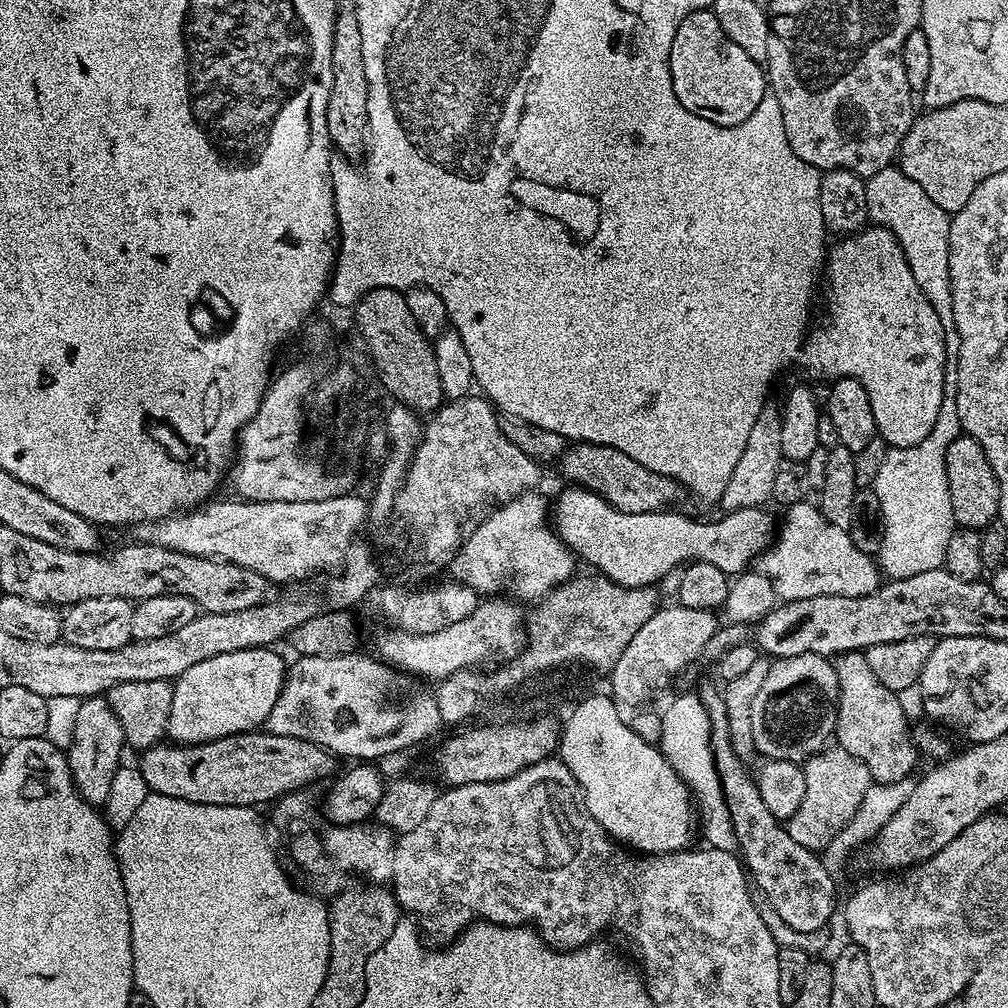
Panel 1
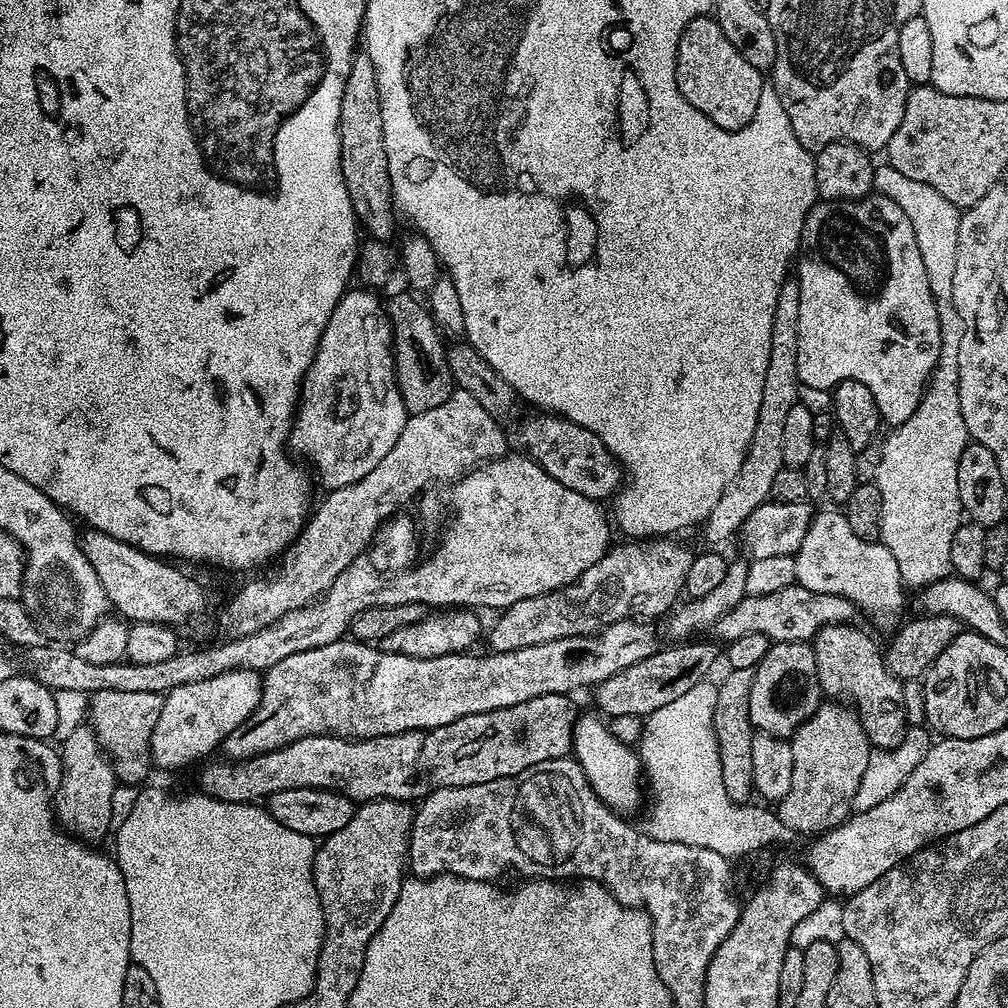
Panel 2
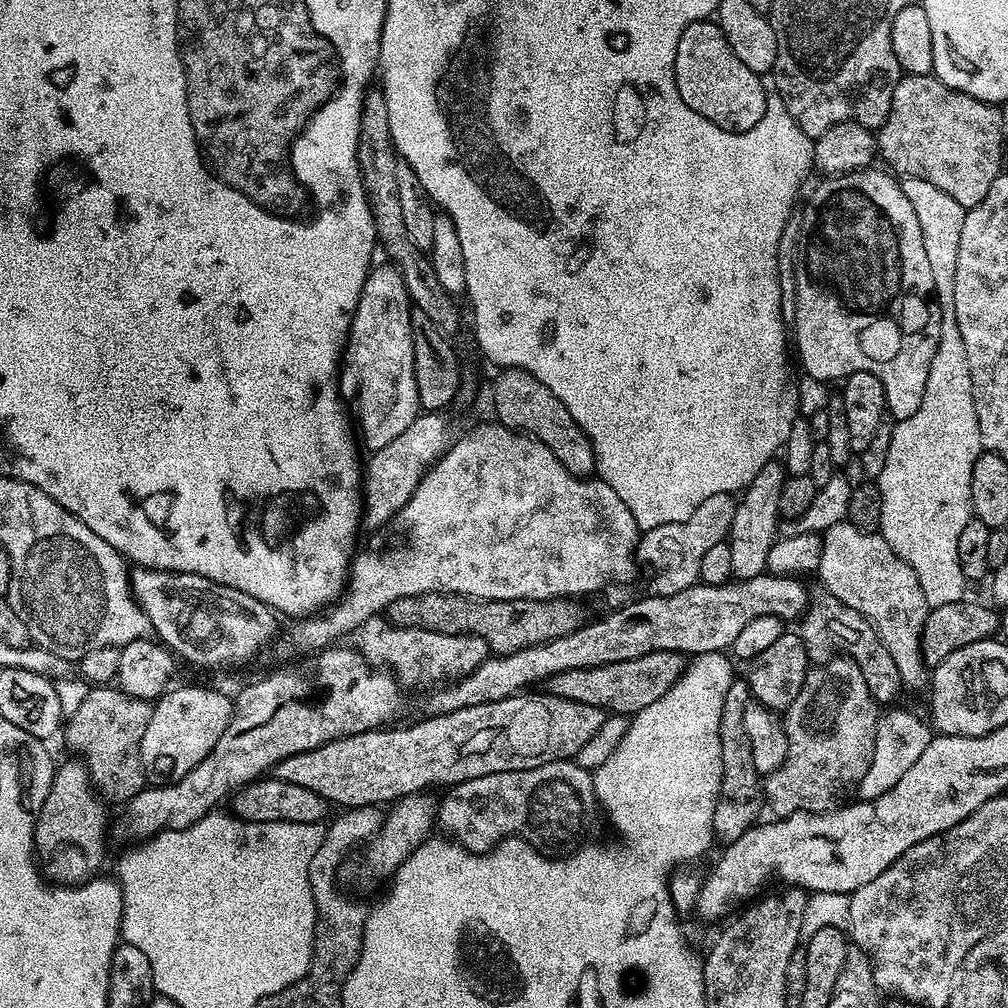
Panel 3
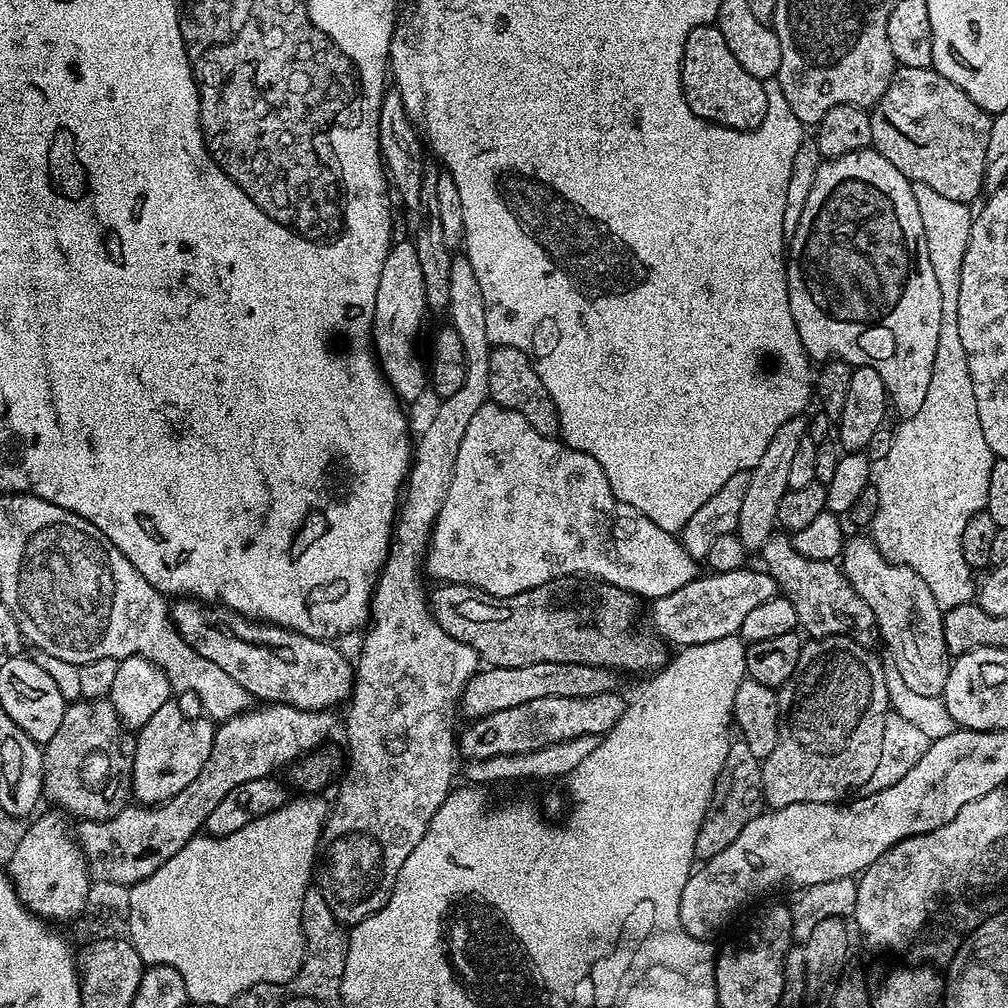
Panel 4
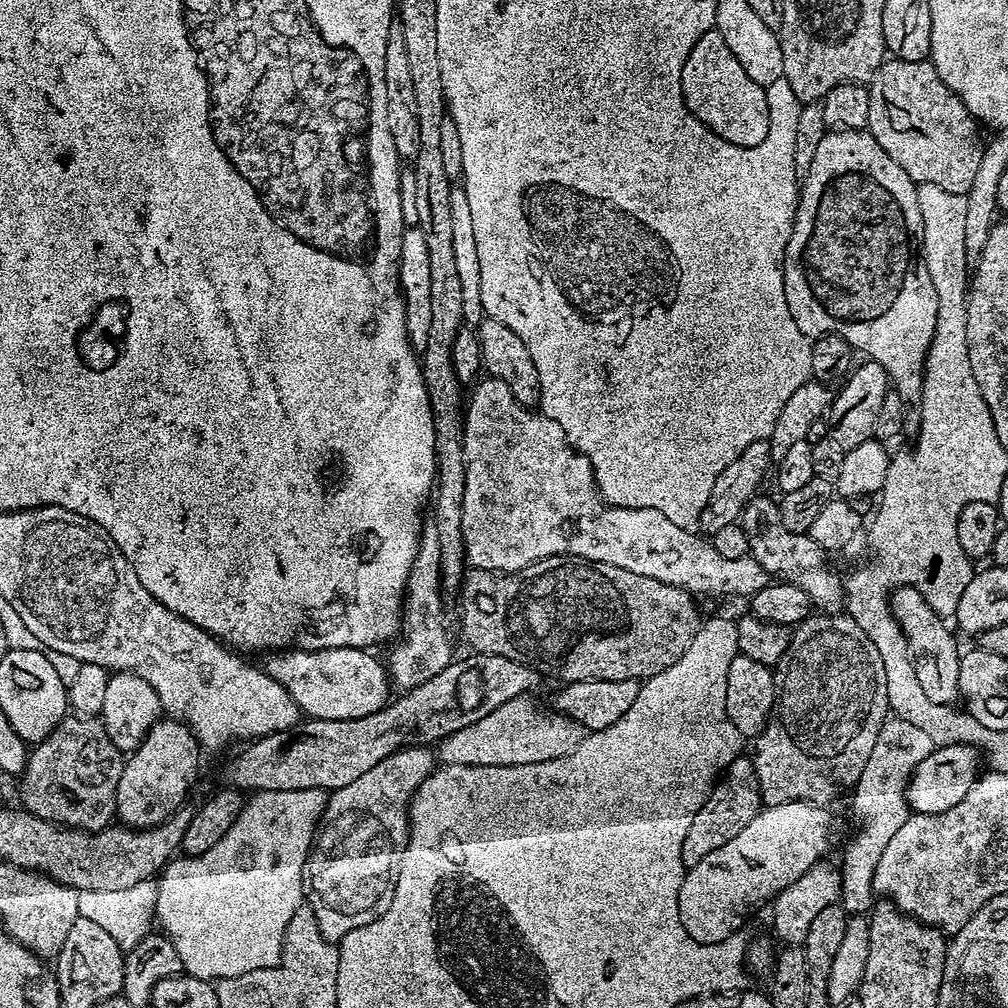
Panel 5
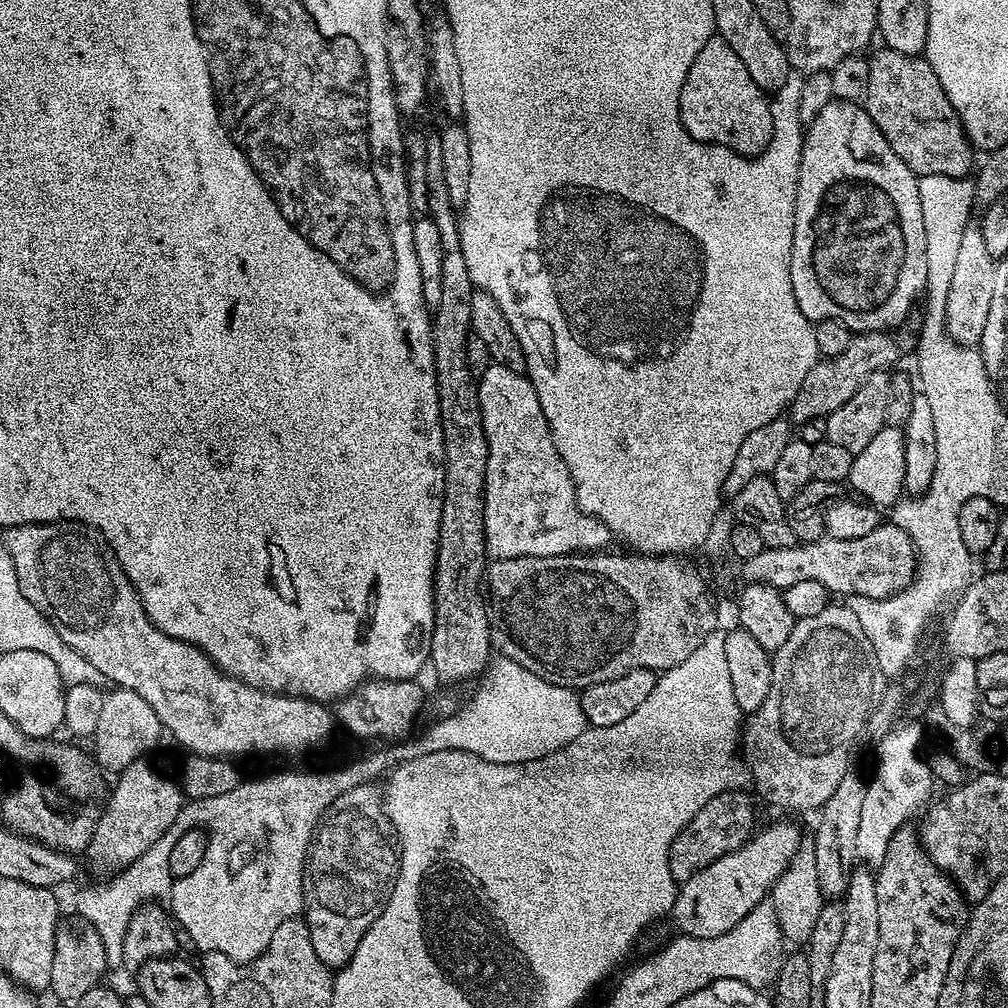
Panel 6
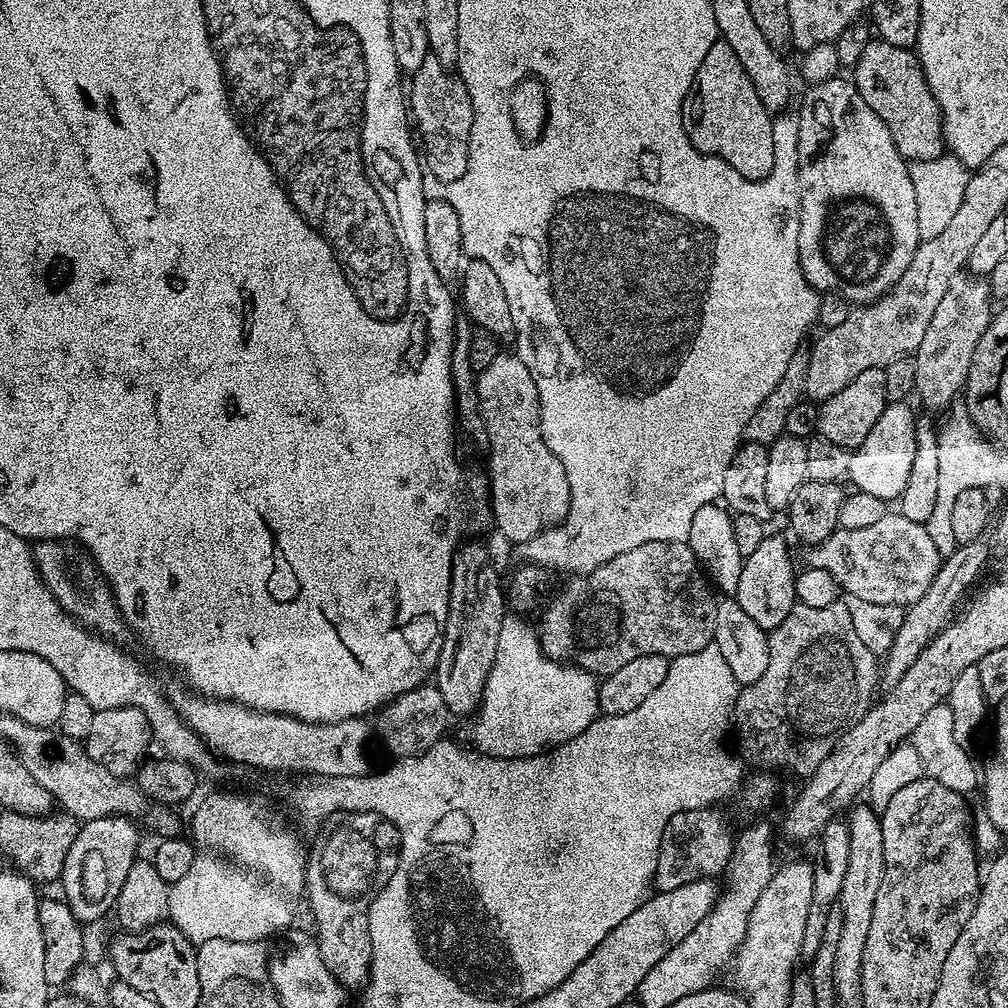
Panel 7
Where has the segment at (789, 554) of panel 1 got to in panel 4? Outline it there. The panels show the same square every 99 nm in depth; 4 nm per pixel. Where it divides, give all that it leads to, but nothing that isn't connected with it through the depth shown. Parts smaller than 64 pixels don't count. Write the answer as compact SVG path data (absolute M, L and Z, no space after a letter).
M849 535L844 541L842 553L844 577L850 582L850 586L854 586L862 602L866 602L870 610L874 610L879 639L881 641L884 639L884 644L888 647L887 655L894 662L894 666L898 666L898 674L902 674L902 682L906 682L906 686L914 694L943 697L950 667L950 653L944 637L944 612L938 606L938 602L934 602L934 594L930 594L930 586L926 586L926 582L917 574L915 568L905 564L891 564L876 549L876 541L867 535L864 536Z

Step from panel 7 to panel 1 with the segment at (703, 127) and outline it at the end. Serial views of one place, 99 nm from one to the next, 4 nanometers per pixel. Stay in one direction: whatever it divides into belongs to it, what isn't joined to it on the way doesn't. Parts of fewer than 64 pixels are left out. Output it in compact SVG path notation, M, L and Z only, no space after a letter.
M707 7L688 12L686 18L680 20L678 34L672 36L668 61L672 93L690 114L698 114L698 118L706 118L706 122L733 128L746 122L746 118L758 110L758 102L762 102L766 72L761 61L750 58L750 54L726 38L726 30L722 30L718 18Z

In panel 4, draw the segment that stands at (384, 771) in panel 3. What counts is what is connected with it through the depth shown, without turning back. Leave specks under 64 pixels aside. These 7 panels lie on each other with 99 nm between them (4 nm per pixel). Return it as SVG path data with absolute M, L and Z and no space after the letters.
M619 691L607 692L606 694L594 694L590 698L534 698L534 702L522 702L522 706L510 706L510 710L498 710L498 714L490 714L489 716L482 717L481 720L472 720L469 723L469 728L459 733L458 748L461 753L464 752L473 761L490 760L494 756L521 756L524 752L536 752L539 748L546 748L549 744L560 744L563 740L573 740L579 736L594 736L597 738L603 737L604 733L608 732L618 722L618 718L622 718L626 707L626 700L620 697Z

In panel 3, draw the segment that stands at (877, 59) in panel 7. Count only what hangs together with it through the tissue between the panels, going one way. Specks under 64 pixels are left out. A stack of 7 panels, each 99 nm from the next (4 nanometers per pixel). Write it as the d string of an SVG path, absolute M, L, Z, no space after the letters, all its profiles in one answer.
M934 74L931 76L901 75L890 102L890 114L878 130L878 156L885 160L887 167L897 177L913 176L938 186L945 194L950 194L958 206L965 210L978 206L986 198L994 178L1002 171L1006 137L1002 134L1002 114L999 107L987 104L985 100L974 98L965 92L954 90L943 84Z

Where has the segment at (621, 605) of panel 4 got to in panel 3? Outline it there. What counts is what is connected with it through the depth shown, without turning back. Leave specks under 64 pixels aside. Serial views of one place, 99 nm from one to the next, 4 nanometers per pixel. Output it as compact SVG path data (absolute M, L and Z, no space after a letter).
M431 592L430 594L410 594L390 602L386 609L386 619L400 628L425 628L438 634L454 634L455 636L480 636L486 642L489 653L505 656L530 646L538 646L550 642L554 638L562 638L562 634L570 634L585 623L586 616L572 598L554 600L477 600L475 596L459 596L449 592Z

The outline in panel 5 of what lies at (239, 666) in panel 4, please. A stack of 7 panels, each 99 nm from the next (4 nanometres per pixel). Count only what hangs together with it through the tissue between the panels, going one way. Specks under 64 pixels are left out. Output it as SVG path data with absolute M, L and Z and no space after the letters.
M361 648L287 649L273 653L264 670L294 698L300 710L311 719L350 721L368 717L387 707L392 683L385 665Z

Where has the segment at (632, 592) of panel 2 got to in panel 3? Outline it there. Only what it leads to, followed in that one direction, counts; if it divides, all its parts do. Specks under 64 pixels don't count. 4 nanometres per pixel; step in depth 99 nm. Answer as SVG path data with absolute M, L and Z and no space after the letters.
M712 492L710 498L702 502L686 518L686 522L674 522L666 526L654 526L647 529L638 540L638 560L650 567L656 568L652 576L651 591L658 596L669 596L686 590L690 585L700 579L698 566L703 556L713 546L725 543L728 539L728 531L734 522L734 510L737 497L731 492L718 494Z

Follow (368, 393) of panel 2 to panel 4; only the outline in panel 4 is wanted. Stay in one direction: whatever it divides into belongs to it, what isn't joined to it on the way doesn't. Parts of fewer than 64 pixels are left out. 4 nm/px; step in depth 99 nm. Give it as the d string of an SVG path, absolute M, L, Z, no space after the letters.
M397 239L382 262L382 278L378 278L378 298L374 317L374 348L382 367L384 379L401 401L416 400L426 392L426 360L420 357L420 323L424 320L426 302L426 282L422 282L422 265L418 263L418 250L411 239Z

